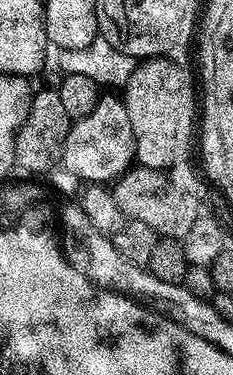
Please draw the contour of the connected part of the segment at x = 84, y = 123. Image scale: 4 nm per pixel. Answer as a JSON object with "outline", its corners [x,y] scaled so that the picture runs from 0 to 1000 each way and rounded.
{"outline":[[[442,248],[425,256],[425,275],[382,301],[382,312],[348,312],[309,325],[296,344],[296,365],[279,365],[279,397],[270,400],[266,453],[288,456],[326,480],[373,477],[391,493],[459,493],[549,459],[579,435],[579,368],[571,365],[571,333],[554,333],[554,301],[536,291],[524,261],[494,248]]]}

